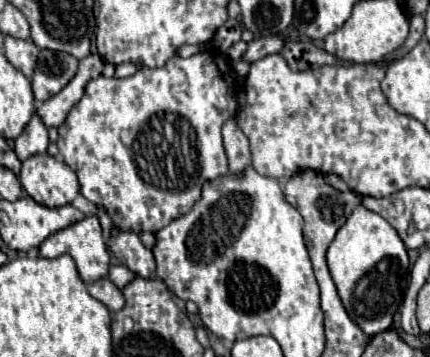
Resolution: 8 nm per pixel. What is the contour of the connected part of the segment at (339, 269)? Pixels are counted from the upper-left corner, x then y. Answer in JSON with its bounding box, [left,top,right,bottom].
[328,205,410,335]

